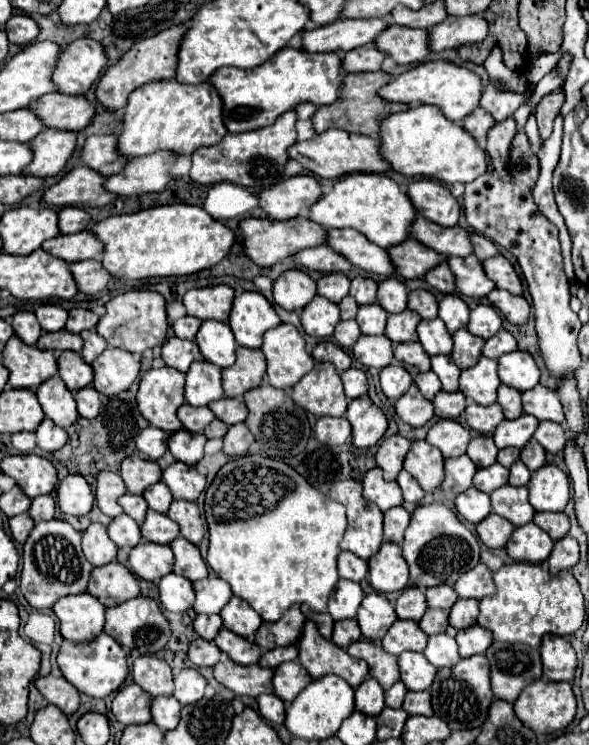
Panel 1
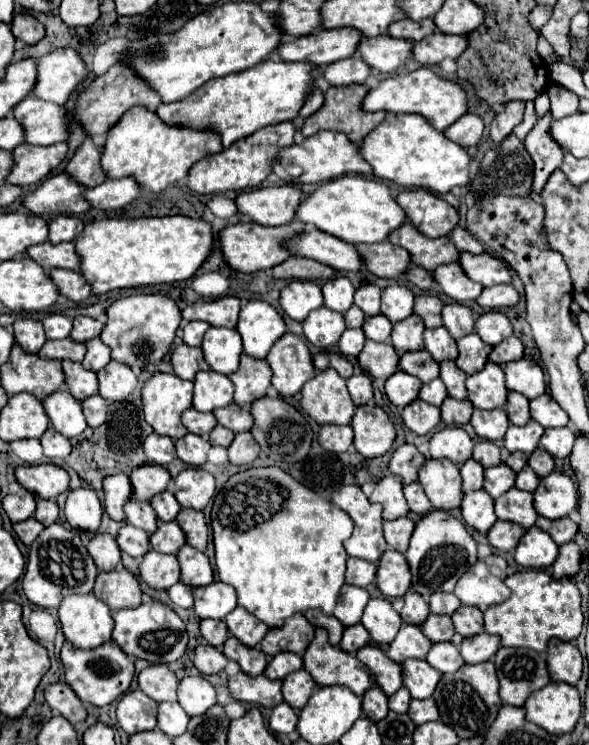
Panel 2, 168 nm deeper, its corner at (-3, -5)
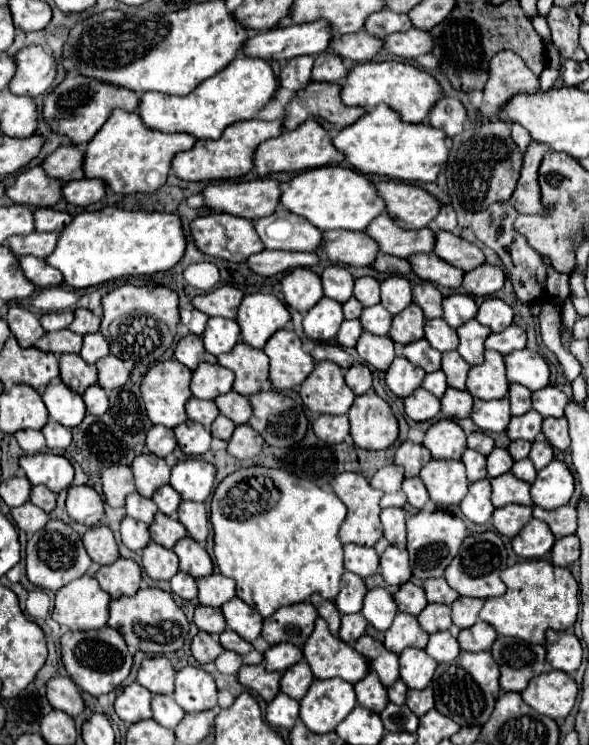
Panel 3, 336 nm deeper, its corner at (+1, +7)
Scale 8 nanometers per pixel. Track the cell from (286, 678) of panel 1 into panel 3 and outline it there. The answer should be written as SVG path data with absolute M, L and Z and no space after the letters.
M301 660L299 664L295 664L293 668L287 668L283 672L283 678L281 678L281 690L295 698L295 700L301 700L305 696L305 692L309 690L313 682L313 672L309 668L309 664L305 660Z

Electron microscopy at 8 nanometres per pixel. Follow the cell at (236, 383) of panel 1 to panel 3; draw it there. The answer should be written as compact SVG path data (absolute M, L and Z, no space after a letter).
M237 342L235 348L227 354L221 354L219 364L223 368L233 370L235 384L233 390L251 396L261 390L265 380L269 378L269 358L263 350L255 350L245 342Z

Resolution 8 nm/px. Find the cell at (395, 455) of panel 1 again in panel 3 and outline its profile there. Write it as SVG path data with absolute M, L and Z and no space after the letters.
M405 440L395 454L395 464L405 468L405 478L413 478L419 474L419 470L431 460L431 454L425 446L413 444L411 440Z

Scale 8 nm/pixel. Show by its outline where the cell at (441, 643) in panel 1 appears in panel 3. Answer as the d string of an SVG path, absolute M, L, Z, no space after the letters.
M445 630L445 632L437 632L429 636L429 644L427 644L427 654L437 660L437 662L451 662L457 658L459 654L459 644L457 640Z

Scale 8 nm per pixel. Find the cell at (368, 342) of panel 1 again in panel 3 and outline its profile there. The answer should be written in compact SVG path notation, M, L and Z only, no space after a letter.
M363 332L355 348L369 366L373 366L375 370L381 370L381 372L385 372L395 358L393 340L389 336L375 336L375 334Z

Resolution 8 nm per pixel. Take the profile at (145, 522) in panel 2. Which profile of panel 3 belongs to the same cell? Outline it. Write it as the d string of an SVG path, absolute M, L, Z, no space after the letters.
M137 492L127 496L127 506L125 508L127 508L127 516L131 516L135 520L141 520L145 524L151 524L155 514L157 514L157 510L159 510L153 500L147 500Z

